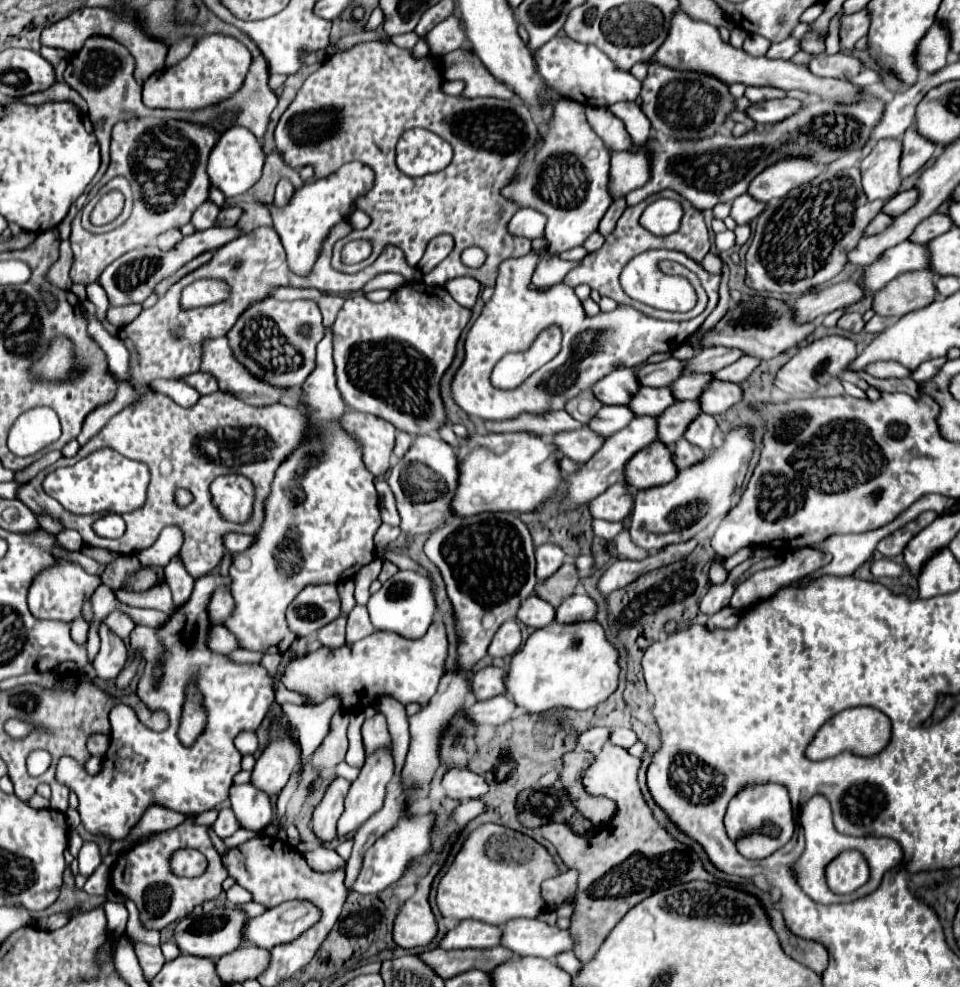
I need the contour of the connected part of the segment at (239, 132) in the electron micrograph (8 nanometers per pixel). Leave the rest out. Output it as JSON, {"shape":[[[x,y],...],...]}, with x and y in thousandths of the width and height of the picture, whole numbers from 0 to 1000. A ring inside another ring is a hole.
{"shape":[[[241,130],[222,148],[216,164],[216,176],[220,188],[228,190],[234,197],[234,201],[245,201],[249,197],[255,197],[272,180],[274,164],[276,164],[276,154],[272,150],[272,144],[255,130]]]}

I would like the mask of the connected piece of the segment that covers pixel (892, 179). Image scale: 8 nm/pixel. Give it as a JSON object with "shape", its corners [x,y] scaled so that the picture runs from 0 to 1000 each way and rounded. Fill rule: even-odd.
{"shape":[[[924,140],[909,148],[907,156],[897,164],[899,193],[903,201],[909,203],[928,203],[939,190],[936,178],[936,160],[939,144]]]}

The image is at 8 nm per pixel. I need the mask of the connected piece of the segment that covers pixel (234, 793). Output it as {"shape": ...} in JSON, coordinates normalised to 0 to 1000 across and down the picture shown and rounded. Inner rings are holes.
{"shape":[[[260,792],[244,794],[239,800],[239,811],[243,815],[245,829],[251,839],[261,843],[272,843],[284,827],[282,811],[276,802],[264,798]]]}

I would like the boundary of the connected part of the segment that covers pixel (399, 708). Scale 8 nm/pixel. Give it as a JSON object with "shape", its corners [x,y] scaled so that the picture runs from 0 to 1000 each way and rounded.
{"shape":[[[409,707],[405,709],[395,709],[393,717],[401,723],[403,727],[403,736],[405,736],[405,744],[409,748],[409,772],[411,772],[411,786],[416,786],[416,782],[420,780],[420,772],[422,772],[422,764],[426,758],[426,736],[424,736],[424,723],[422,723],[422,715],[414,713]]]}

